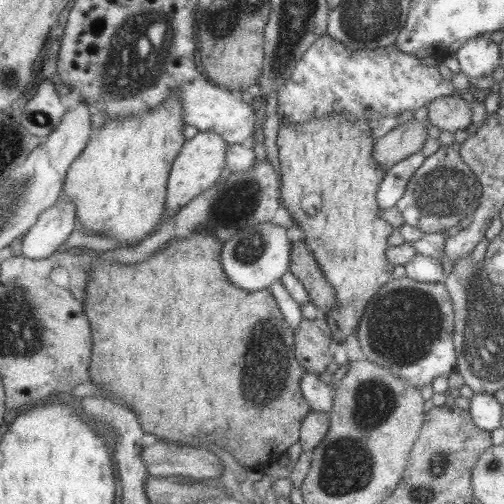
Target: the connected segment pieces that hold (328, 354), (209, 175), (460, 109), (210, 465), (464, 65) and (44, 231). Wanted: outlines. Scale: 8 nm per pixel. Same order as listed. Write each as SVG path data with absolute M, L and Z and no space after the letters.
M325 317L302 318L292 330L294 357L307 371L319 375L333 361L332 336Z
M198 132L191 139L187 139L173 159L168 174L164 208L180 209L202 190L214 185L219 180L219 174L225 167L224 148L226 142L213 132Z
M457 95L435 98L427 104L426 109L426 120L441 131L454 133L457 129L470 126L470 105Z
M157 440L141 450L141 463L155 477L191 477L217 482L223 471L221 459L203 447L189 447Z
M487 35L464 41L454 53L460 72L466 76L467 80L491 76L493 70L500 66L498 44L488 39Z
M62 197L31 227L22 240L21 255L35 260L49 258L69 240L71 232L77 228L73 203Z

